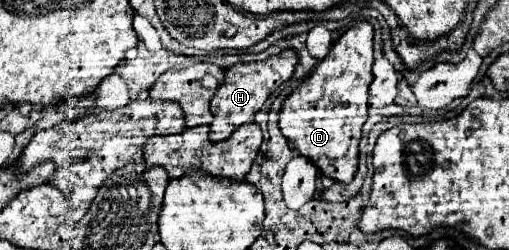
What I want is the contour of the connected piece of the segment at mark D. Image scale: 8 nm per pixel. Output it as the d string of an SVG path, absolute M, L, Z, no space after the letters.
M363 21L363 23L357 23L351 31L347 31L331 47L329 55L309 73L305 81L299 83L299 87L283 101L279 111L279 129L283 137L293 143L293 149L299 155L307 157L321 171L321 175L339 183L353 181L357 173L361 127L365 125L367 111L369 111L367 91L373 81L371 65L373 65L373 27L367 21Z

